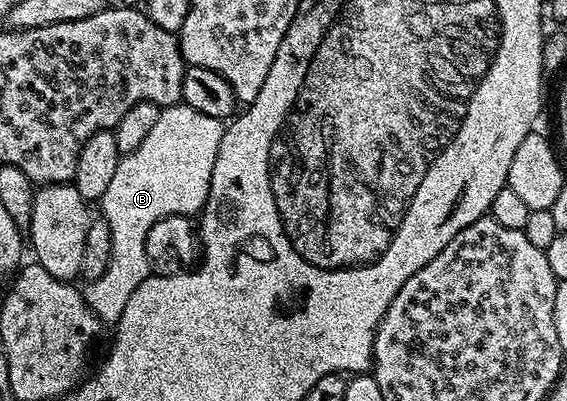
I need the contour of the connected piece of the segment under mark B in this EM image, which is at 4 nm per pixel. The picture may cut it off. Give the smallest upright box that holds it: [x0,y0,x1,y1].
[81,102,224,325]

